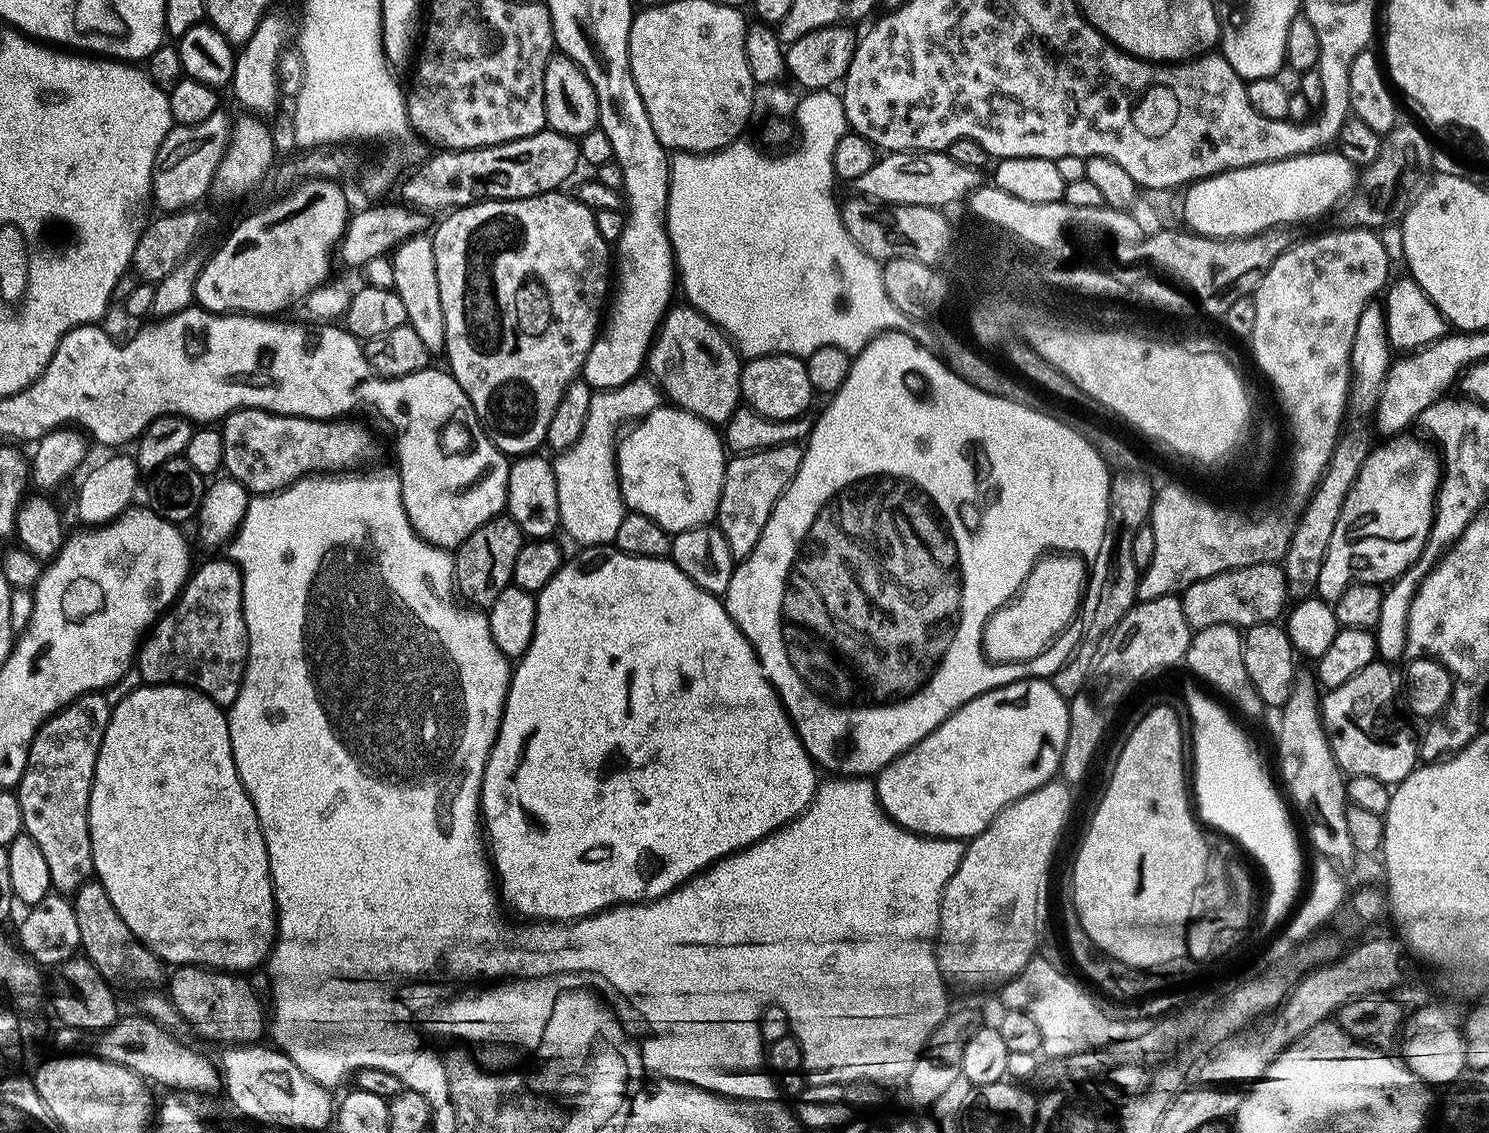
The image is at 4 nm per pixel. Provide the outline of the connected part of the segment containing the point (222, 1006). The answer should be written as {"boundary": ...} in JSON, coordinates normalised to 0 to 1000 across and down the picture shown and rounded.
{"boundary":[[[121,853],[115,859],[114,882],[124,905],[137,918],[147,923],[172,923],[179,914],[178,883],[169,873],[167,866],[154,858]]]}

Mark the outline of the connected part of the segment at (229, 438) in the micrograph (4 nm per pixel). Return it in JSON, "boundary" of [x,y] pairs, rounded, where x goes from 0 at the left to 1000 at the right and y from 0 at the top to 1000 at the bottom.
{"boundary":[[[164,360],[161,364],[158,364],[156,367],[150,372],[149,380],[150,382],[150,393],[152,394],[152,404],[150,405],[150,417],[156,424],[159,424],[161,427],[165,432],[170,439],[183,438],[185,434],[191,434],[193,431],[197,430],[201,424],[206,424],[208,420],[213,418],[234,418],[237,415],[242,415],[244,410],[247,410],[253,402],[255,401],[255,395],[253,393],[253,388],[250,386],[250,381],[244,374],[238,374],[240,372],[236,369],[230,371],[206,371],[202,367],[187,367],[183,364],[177,364],[173,360]]]}

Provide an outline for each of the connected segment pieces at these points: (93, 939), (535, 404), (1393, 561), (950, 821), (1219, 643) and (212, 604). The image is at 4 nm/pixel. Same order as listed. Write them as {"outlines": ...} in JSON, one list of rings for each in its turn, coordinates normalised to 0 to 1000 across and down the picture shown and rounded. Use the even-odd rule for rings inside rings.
{"outlines":[[[[62,775],[59,778],[58,780],[54,780],[53,783],[51,784],[51,793],[50,792],[50,799],[51,802],[51,807],[52,810],[52,816],[53,816],[53,823],[54,825],[54,838],[56,843],[60,848],[62,853],[66,856],[66,860],[69,860],[69,863],[73,868],[75,868],[76,873],[81,874],[81,872],[87,872],[87,875],[91,876],[91,877],[96,876],[97,874],[105,874],[107,873],[108,870],[107,868],[111,868],[111,865],[111,858],[110,861],[110,857],[111,857],[111,852],[109,847],[107,846],[107,844],[105,844],[102,841],[102,839],[97,835],[93,828],[89,824],[87,821],[87,817],[85,817],[85,814],[82,814],[82,807],[79,807],[79,803],[77,803],[77,796],[74,796],[74,789],[71,789],[71,782],[69,782],[66,777]]],[[[373,169],[365,173],[357,174],[355,177],[319,178],[314,184],[307,184],[303,189],[299,190],[298,192],[299,194],[296,196],[293,208],[289,209],[291,217],[291,228],[294,235],[294,256],[297,256],[297,268],[301,268],[300,282],[312,282],[312,289],[313,289],[313,300],[312,300],[312,293],[309,293],[309,289],[306,289],[306,286],[304,286],[304,289],[300,289],[300,315],[301,314],[302,321],[300,324],[306,335],[310,341],[310,344],[313,344],[318,362],[325,364],[325,357],[328,357],[328,346],[330,346],[330,342],[333,342],[333,339],[336,339],[336,335],[341,335],[341,332],[347,332],[347,335],[355,335],[349,342],[347,342],[344,348],[334,350],[333,355],[329,358],[336,358],[336,362],[322,371],[322,374],[332,390],[332,394],[334,394],[334,397],[342,404],[362,400],[363,395],[365,396],[367,393],[369,372],[372,372],[372,365],[375,365],[375,358],[377,358],[377,351],[381,342],[386,335],[390,335],[394,323],[394,316],[396,312],[396,309],[399,309],[399,302],[404,292],[407,269],[410,265],[410,252],[412,247],[412,220],[404,210],[404,207],[402,207],[400,187],[394,184],[390,177],[383,172],[381,172],[382,174],[377,172],[379,171]],[[304,254],[312,254],[310,256],[310,268],[309,268],[309,265],[306,265],[306,258],[304,258]],[[328,380],[343,380],[343,381],[349,380],[351,385],[338,385],[338,381],[328,381]]],[[[946,387],[933,387],[927,395],[927,393],[922,395],[917,404],[901,447],[901,456],[893,476],[885,518],[886,529],[893,531],[901,530],[903,523],[911,515],[934,516],[951,499],[959,481],[962,464],[964,461],[964,438],[967,434],[968,406],[955,389],[943,387]]],[[[691,598],[684,600],[680,604],[676,604],[672,607],[669,607],[667,611],[660,613],[654,616],[651,620],[647,622],[639,631],[633,641],[627,644],[627,648],[623,650],[619,657],[614,658],[608,667],[604,667],[598,676],[595,676],[593,681],[588,686],[588,701],[591,704],[591,711],[594,712],[594,718],[596,723],[600,725],[602,729],[607,731],[610,734],[614,735],[619,740],[625,741],[644,741],[645,743],[652,743],[655,739],[659,738],[668,726],[668,722],[673,715],[678,713],[681,708],[694,701],[700,694],[707,691],[713,684],[715,673],[715,663],[716,655],[719,651],[719,621],[711,613],[711,609],[703,599]]],[[[814,553],[812,556],[803,559],[800,570],[796,579],[796,587],[806,598],[809,605],[815,605],[822,613],[838,634],[846,634],[851,629],[851,625],[842,600],[839,598],[835,583],[835,559],[826,553]]],[[[154,492],[142,494],[131,502],[120,530],[114,539],[108,544],[96,566],[93,576],[93,592],[95,601],[99,605],[120,605],[130,607],[141,616],[147,625],[154,627],[160,620],[163,605],[168,593],[167,553],[164,541],[164,508]]]]}

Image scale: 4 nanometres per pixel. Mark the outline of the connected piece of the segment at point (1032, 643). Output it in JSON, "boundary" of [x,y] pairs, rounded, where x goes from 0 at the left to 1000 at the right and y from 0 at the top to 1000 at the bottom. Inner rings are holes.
{"boundary":[[[704,489],[696,498],[684,526],[666,544],[661,557],[661,577],[668,586],[686,586],[699,582],[702,572],[719,552],[726,538],[731,513],[731,501],[721,489]]]}

